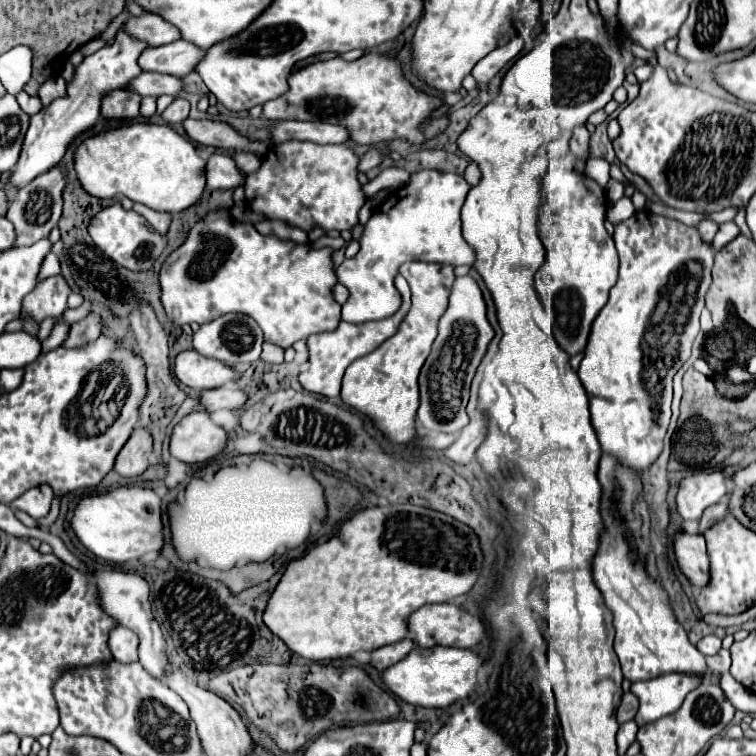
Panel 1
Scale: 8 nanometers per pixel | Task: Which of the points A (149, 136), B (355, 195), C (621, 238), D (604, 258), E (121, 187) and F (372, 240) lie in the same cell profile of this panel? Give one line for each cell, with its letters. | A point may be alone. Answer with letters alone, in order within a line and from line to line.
A E
B
C
D
F

